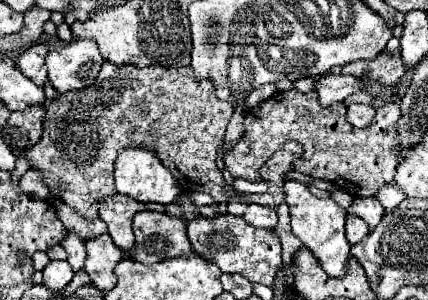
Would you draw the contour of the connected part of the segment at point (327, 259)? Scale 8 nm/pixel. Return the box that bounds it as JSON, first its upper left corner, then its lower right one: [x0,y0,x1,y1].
[285,180,351,278]

